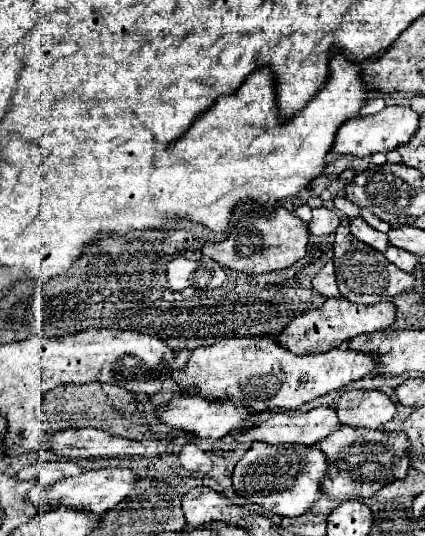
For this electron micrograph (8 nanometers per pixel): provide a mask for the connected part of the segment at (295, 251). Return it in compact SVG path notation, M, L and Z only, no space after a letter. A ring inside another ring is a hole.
M279 207L269 217L259 214L247 214L239 218L235 228L231 230L231 236L225 242L219 244L205 244L203 254L219 262L223 268L247 272L247 274L265 274L289 268L297 260L301 260L307 252L307 240L309 240L309 228L307 222L299 220L295 214L287 212Z

